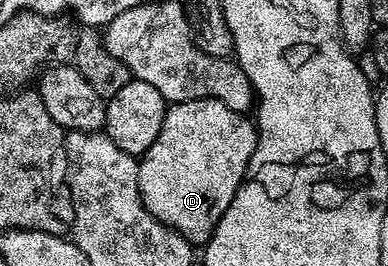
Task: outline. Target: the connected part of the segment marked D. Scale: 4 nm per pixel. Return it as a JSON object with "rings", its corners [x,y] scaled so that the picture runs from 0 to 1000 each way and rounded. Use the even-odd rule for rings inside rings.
{"rings":[[[523,365],[436,391],[407,523],[387,538],[356,605],[366,763],[387,808],[469,880],[497,925],[526,925],[606,748],[657,549],[657,466],[631,429],[593,417],[562,372]]]}

